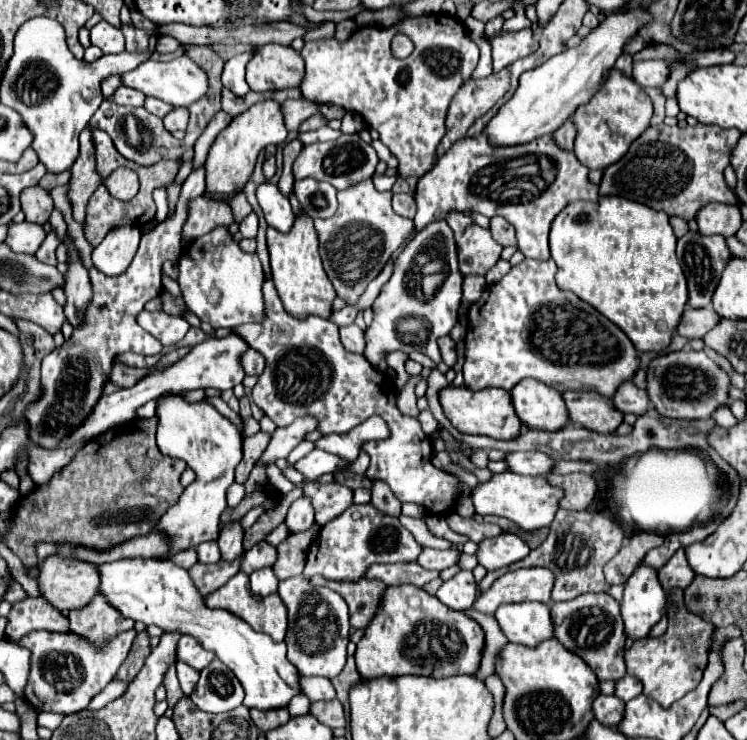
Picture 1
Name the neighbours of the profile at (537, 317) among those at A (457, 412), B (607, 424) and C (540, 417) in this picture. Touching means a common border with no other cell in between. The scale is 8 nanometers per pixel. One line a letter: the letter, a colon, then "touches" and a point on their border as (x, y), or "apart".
A: touches (487, 388)
B: touches (588, 391)
C: touches (540, 382)

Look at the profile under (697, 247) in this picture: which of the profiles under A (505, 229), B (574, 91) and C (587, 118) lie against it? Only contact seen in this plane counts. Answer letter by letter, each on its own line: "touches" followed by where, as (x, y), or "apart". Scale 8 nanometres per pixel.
A: apart
B: apart
C: apart

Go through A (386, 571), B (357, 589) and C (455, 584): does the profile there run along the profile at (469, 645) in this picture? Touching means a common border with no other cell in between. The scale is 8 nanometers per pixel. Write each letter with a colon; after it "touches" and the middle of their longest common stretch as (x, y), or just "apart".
A: touches (405, 584)
B: touches (379, 607)
C: touches (448, 606)

